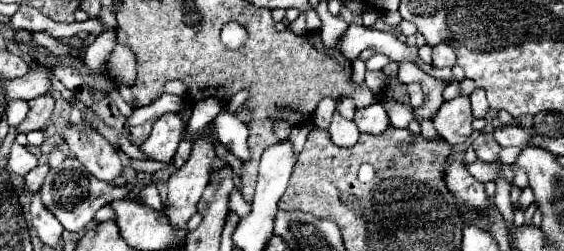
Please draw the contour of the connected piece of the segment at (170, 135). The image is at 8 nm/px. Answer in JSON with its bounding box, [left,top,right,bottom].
[139,113,183,161]

